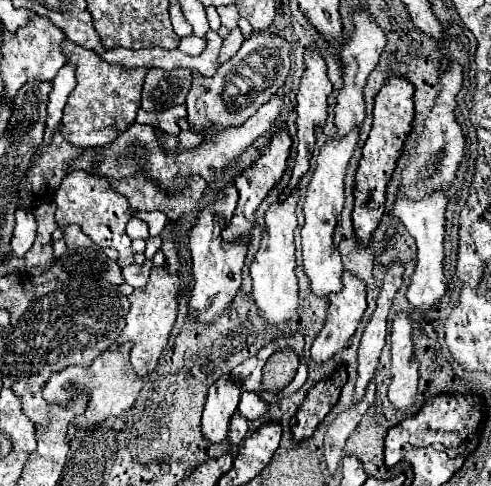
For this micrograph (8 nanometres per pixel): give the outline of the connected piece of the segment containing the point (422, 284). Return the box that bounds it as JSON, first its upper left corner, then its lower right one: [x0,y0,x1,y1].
[394,187,446,315]

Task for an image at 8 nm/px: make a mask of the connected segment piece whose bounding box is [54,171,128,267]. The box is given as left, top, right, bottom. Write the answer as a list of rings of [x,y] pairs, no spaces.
[[[72,171],[68,173],[54,193],[56,203],[56,221],[58,225],[80,225],[84,233],[100,247],[114,247],[120,257],[120,267],[128,265],[128,235],[126,235],[126,209],[128,199],[114,191],[106,179],[98,179],[86,171]]]

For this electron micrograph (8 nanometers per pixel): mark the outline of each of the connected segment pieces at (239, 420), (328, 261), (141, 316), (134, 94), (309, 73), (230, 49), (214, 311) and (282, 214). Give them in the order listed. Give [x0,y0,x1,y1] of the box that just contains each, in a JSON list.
[[230,411,248,443],[300,129,358,299],[116,267,180,377],[62,39,146,147],[294,51,332,175],[218,27,244,63],[188,183,248,325],[250,191,298,327]]

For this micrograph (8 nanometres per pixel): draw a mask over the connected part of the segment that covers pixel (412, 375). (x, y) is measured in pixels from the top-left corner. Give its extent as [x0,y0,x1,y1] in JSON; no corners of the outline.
[388,313,418,411]

